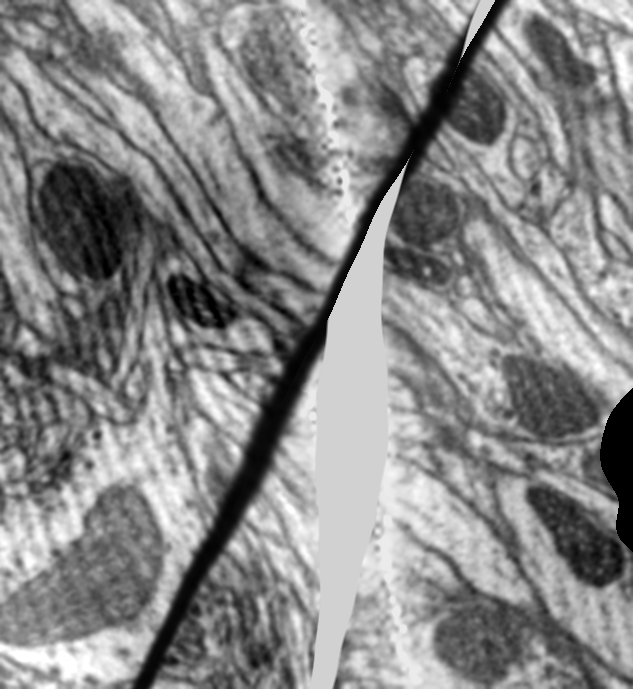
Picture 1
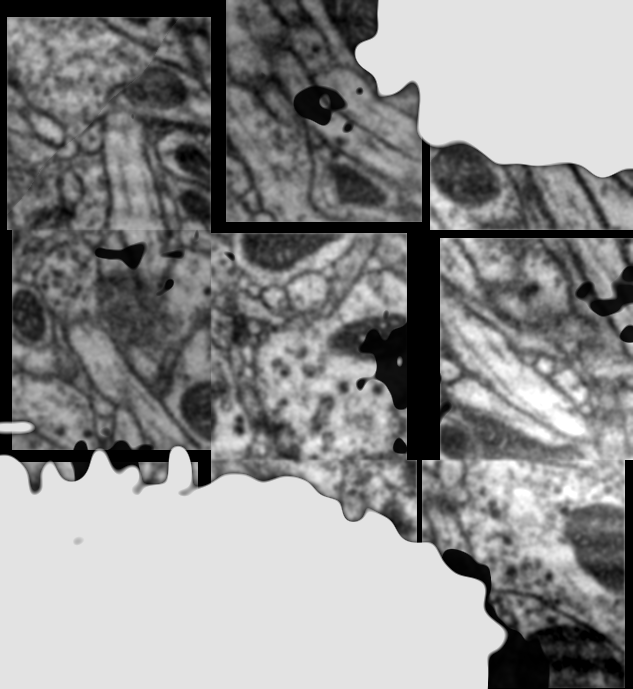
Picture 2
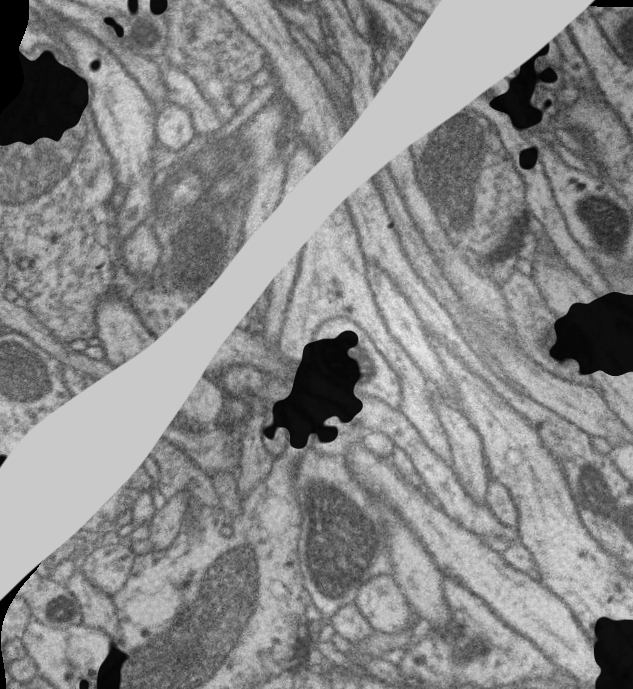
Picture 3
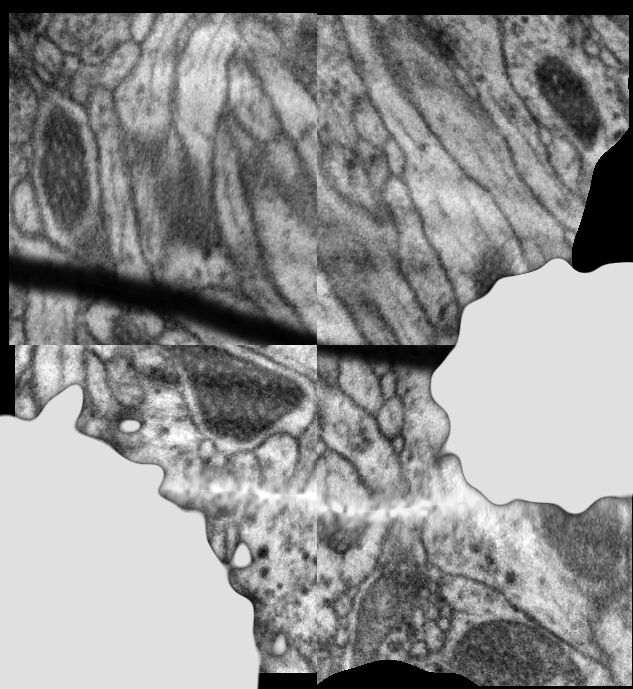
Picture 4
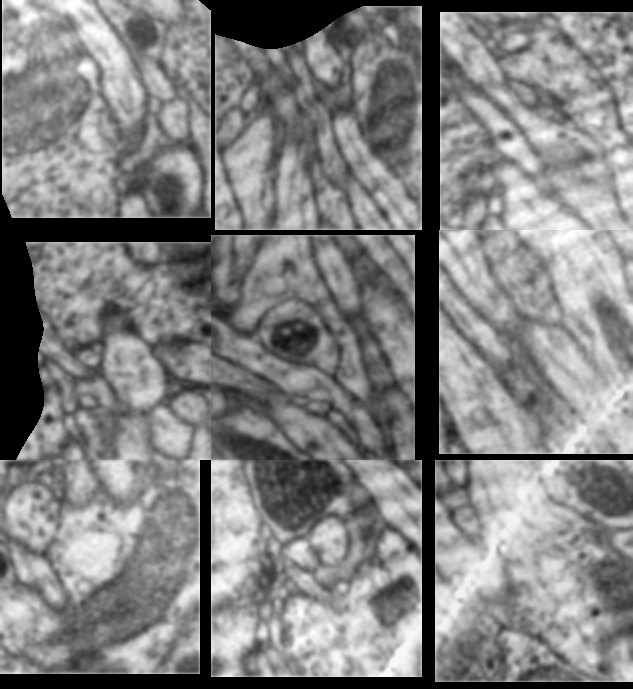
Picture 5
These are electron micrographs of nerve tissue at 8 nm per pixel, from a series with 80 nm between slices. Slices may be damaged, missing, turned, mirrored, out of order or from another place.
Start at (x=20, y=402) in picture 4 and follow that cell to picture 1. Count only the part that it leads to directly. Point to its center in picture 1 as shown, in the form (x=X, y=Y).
(x=52, y=439)

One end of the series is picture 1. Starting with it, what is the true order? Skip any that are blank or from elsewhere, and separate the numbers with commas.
1, 3, 5, 4, 2

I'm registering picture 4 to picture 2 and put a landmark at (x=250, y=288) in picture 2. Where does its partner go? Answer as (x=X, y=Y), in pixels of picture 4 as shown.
(x=214, y=452)

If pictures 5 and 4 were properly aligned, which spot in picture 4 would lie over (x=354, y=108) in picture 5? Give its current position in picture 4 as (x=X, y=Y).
(x=270, y=35)

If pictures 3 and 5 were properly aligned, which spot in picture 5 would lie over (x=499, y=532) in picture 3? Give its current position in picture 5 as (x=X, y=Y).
(x=449, y=491)

